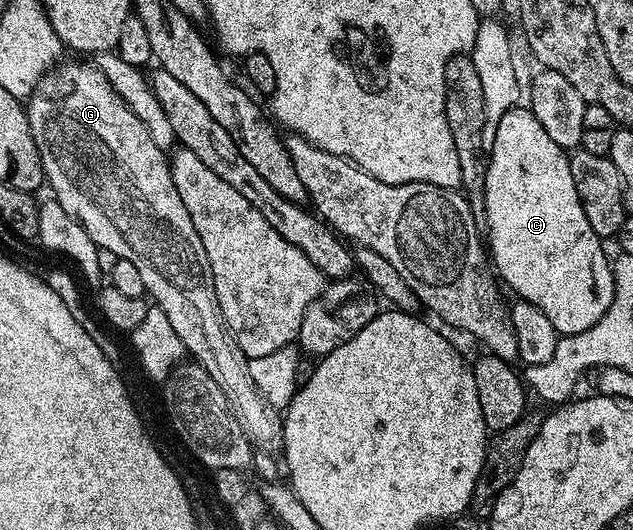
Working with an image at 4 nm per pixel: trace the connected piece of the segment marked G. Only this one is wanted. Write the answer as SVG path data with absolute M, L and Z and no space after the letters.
M63 61L61 64L55 65L49 73L42 76L38 86L31 92L28 101L25 103L28 128L32 128L32 140L36 140L36 152L40 152L44 182L47 187L50 185L49 193L61 204L64 212L68 212L68 216L72 216L82 225L84 232L88 232L90 239L105 253L107 250L110 256L114 258L132 260L132 264L136 264L136 268L140 272L140 280L144 280L146 294L152 299L153 305L159 306L164 312L164 316L168 316L168 324L172 324L172 332L176 332L176 336L180 336L183 351L193 361L200 363L204 372L208 372L208 376L212 376L212 380L216 380L216 384L220 384L220 392L224 392L224 396L228 400L240 428L245 432L247 440L257 449L259 446L260 449L277 455L282 449L283 415L275 406L268 404L268 400L264 400L264 396L260 396L256 384L252 384L252 375L248 372L250 359L242 351L240 344L236 344L236 340L230 334L230 329L226 327L226 321L220 312L220 304L216 300L216 288L212 280L212 268L208 264L208 252L204 252L204 244L200 244L200 236L196 236L196 224L192 224L192 216L188 212L184 200L180 200L180 192L176 192L176 184L172 184L172 174L167 155L156 144L156 140L152 140L148 128L144 128L144 124L140 124L140 119L124 104L124 100L120 100L120 96L112 88L112 84L108 84L104 72L100 72L97 65L90 63L89 66L86 63L89 61L78 61L82 62Z

